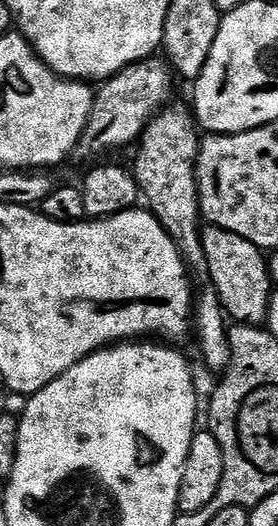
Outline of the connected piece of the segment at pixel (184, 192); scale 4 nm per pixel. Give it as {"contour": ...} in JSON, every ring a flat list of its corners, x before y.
{"contour":[[172,103,161,109,144,128,144,134,140,137,138,148,135,150,137,153,134,172,136,181,140,184,141,198,146,202,147,208,162,223,170,239,174,239,195,284,205,285,205,289,201,293,199,290,194,301,194,337,196,333,196,341,200,344,205,367,213,369,216,375,220,375,230,363,228,342,230,321,216,290,208,287,212,284,212,276,204,250,200,192,196,182,196,160,200,154,202,133,193,110,187,104,184,104,185,106,176,104]]}

